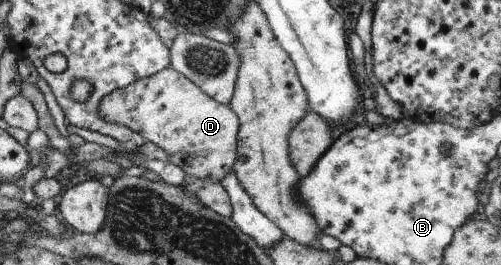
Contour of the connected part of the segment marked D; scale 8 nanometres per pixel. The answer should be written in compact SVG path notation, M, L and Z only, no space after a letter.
M172 67L104 95L98 103L98 115L108 123L123 124L157 145L170 156L169 163L182 169L184 175L219 183L234 164L239 127L236 115L228 105L202 94Z

